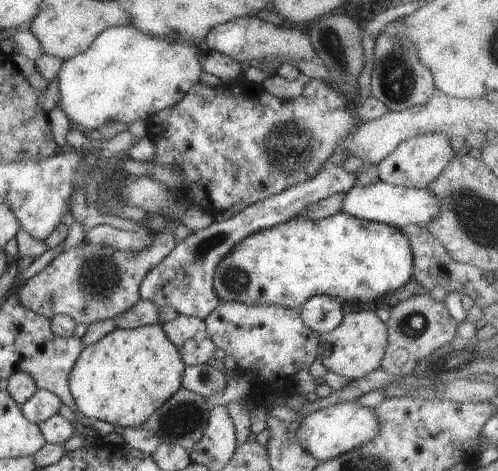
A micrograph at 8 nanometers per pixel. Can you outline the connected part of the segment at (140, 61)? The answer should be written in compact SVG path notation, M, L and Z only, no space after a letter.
M129 24L108 27L95 36L93 43L80 54L63 60L57 72L58 107L67 121L81 131L96 130L104 123L117 121L131 125L136 121L146 121L152 115L179 103L189 88L197 82L203 71L199 65L199 53L204 47L186 43L169 43L160 37L149 37Z

